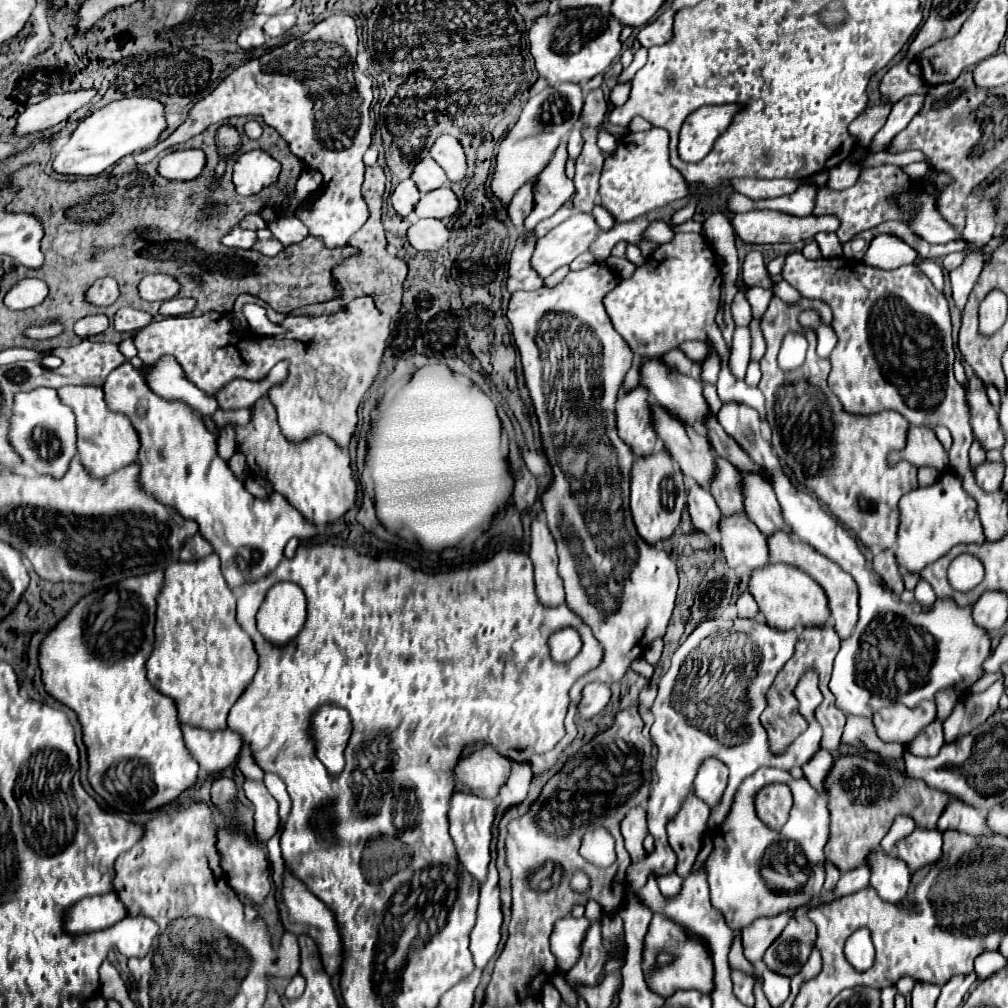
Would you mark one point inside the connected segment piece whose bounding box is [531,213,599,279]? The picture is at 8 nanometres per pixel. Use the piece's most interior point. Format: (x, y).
(561, 245)

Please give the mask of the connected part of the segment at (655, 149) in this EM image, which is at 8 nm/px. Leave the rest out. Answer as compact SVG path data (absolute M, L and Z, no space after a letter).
M653 127L649 133L629 133L621 137L617 143L615 155L605 159L599 195L601 195L601 207L605 207L615 217L615 221L635 221L657 207L663 207L671 201L687 197L689 187L683 175L669 163L669 133L665 133L665 129Z

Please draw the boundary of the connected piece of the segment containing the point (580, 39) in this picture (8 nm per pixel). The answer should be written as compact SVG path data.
M569 9L565 13L543 15L529 29L529 51L535 67L549 85L565 81L583 85L595 75L603 73L621 51L621 23L601 9Z

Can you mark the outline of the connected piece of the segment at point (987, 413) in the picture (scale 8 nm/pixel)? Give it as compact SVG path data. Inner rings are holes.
M969 375L965 381L965 391L967 391L965 397L969 407L969 423L971 423L975 441L985 449L1003 447L1005 439L997 421L997 411L991 407L985 395L983 381L977 375Z

